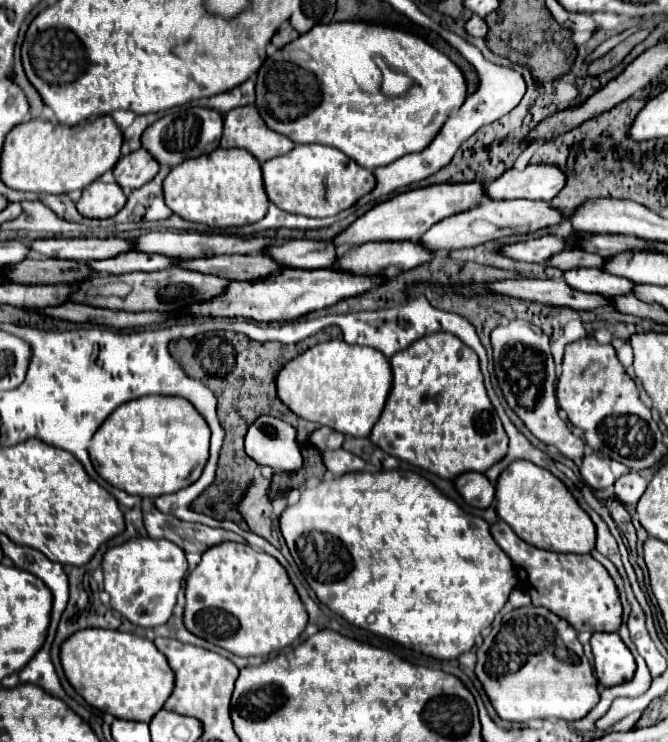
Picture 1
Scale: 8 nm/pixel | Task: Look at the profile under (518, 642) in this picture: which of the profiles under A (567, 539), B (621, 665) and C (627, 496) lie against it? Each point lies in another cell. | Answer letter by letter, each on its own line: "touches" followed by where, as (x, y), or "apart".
A: apart
B: touches (596, 677)
C: apart

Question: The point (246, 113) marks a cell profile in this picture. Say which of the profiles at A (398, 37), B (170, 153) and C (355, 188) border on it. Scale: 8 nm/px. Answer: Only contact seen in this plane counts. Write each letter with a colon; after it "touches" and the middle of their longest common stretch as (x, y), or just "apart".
A: touches (270, 127)
B: touches (222, 130)
C: touches (279, 155)

